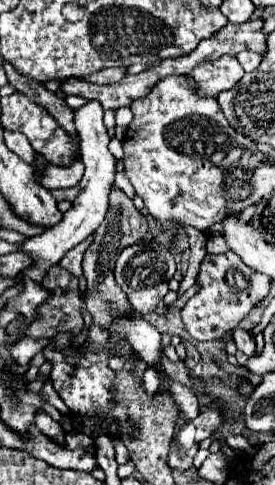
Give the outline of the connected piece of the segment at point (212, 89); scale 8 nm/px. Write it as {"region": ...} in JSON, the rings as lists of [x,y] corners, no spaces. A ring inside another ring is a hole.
{"region":[[[221,56],[219,60],[213,60],[211,64],[203,64],[201,68],[195,68],[189,76],[195,78],[199,86],[201,96],[217,96],[223,90],[233,88],[245,70],[241,68],[239,60],[235,56]]]}

